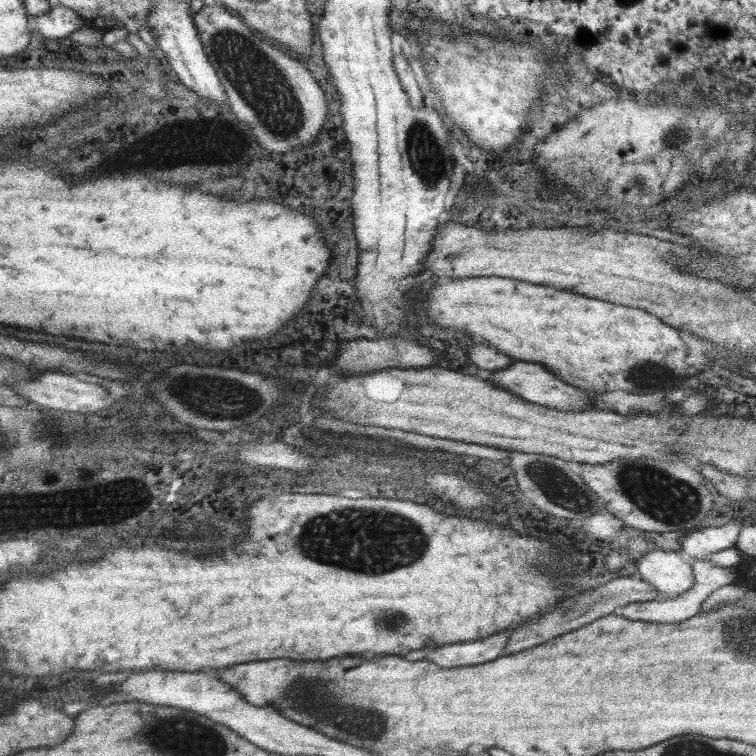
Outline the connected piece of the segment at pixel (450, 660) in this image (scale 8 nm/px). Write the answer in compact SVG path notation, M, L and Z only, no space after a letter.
M496 634L484 640L464 642L464 644L452 644L442 646L434 652L430 652L425 660L437 664L442 668L467 667L486 664L504 656L504 642L508 640L508 634Z

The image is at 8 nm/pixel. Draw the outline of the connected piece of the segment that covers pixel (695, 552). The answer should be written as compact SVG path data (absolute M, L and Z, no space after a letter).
M743 515L720 527L699 527L682 538L684 556L690 560L708 561L711 554L733 547L742 526L747 524Z

